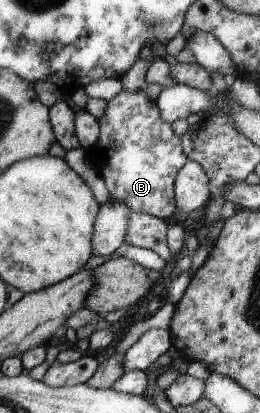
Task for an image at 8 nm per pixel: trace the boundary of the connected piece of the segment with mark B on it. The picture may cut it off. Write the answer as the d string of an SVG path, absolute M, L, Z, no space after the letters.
M122 88L108 101L99 123L98 143L85 151L85 157L104 179L112 199L120 201L132 212L150 214L170 222L177 208L175 181L189 157L171 123L160 117L156 100L148 97L146 89L139 92Z

